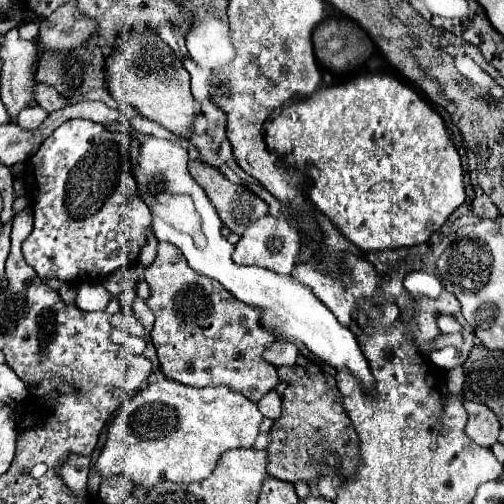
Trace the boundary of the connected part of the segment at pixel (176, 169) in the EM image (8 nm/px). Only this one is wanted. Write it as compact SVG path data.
M149 136L141 144L141 156L139 156L139 166L137 166L137 188L141 200L149 206L155 224L153 232L159 242L169 242L175 244L187 264L199 272L205 274L213 280L217 280L225 290L229 290L235 298L241 302L255 306L263 310L261 322L265 328L273 330L277 338L283 340L299 340L303 342L319 360L331 364L335 370L347 370L355 378L361 380L361 386L365 392L373 392L373 376L369 370L369 364L351 334L349 328L341 326L333 312L323 306L317 296L301 286L301 282L293 282L291 276L279 276L273 274L271 270L259 268L259 266L239 266L231 260L233 254L233 244L221 234L221 220L209 202L205 190L191 178L187 170L189 154L185 144L181 142L171 142L171 140L161 140Z

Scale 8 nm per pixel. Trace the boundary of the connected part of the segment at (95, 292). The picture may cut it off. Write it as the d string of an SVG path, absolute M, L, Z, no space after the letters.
M85 282L77 290L77 308L89 310L105 310L113 296L99 282Z

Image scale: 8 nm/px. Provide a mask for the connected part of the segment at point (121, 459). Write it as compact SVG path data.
M175 380L153 382L119 408L95 470L101 478L123 476L147 490L159 482L199 482L213 472L225 450L251 448L261 420L257 404L227 386L189 388Z

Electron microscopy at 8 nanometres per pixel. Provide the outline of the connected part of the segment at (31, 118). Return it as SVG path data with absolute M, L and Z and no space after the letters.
M33 104L33 106L27 106L27 108L23 108L23 110L19 112L17 124L21 124L21 126L27 128L27 130L31 130L31 128L41 126L41 122L43 122L45 118L47 118L47 112L45 112L41 106Z

